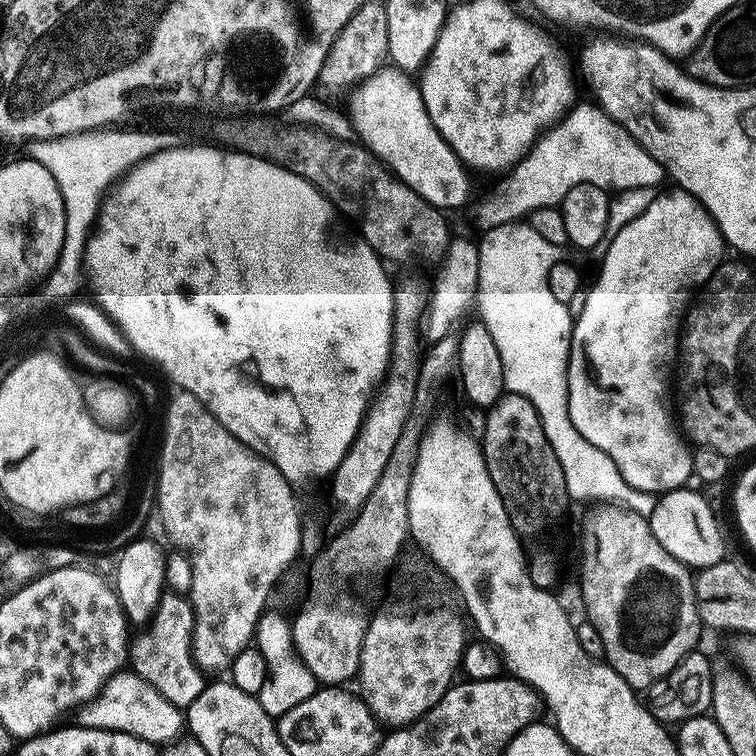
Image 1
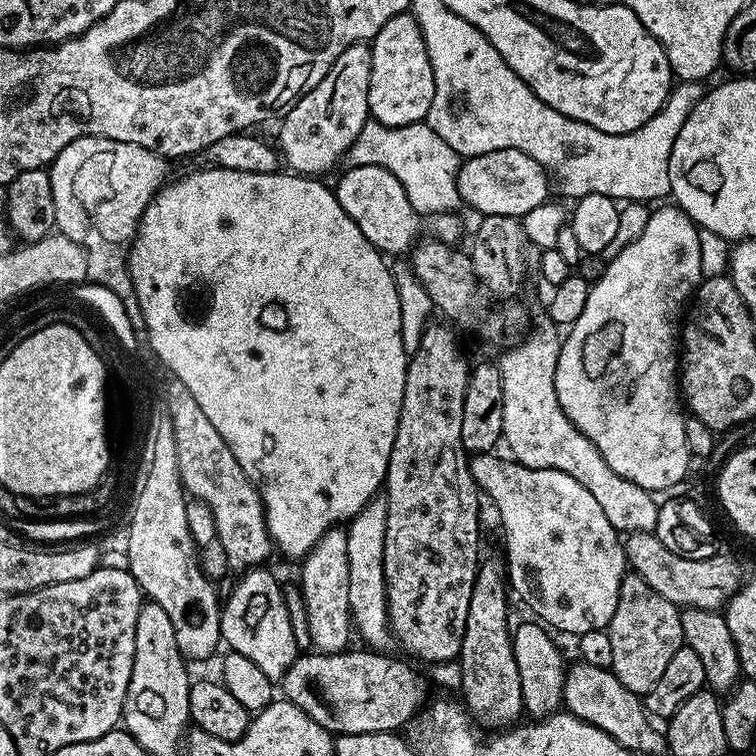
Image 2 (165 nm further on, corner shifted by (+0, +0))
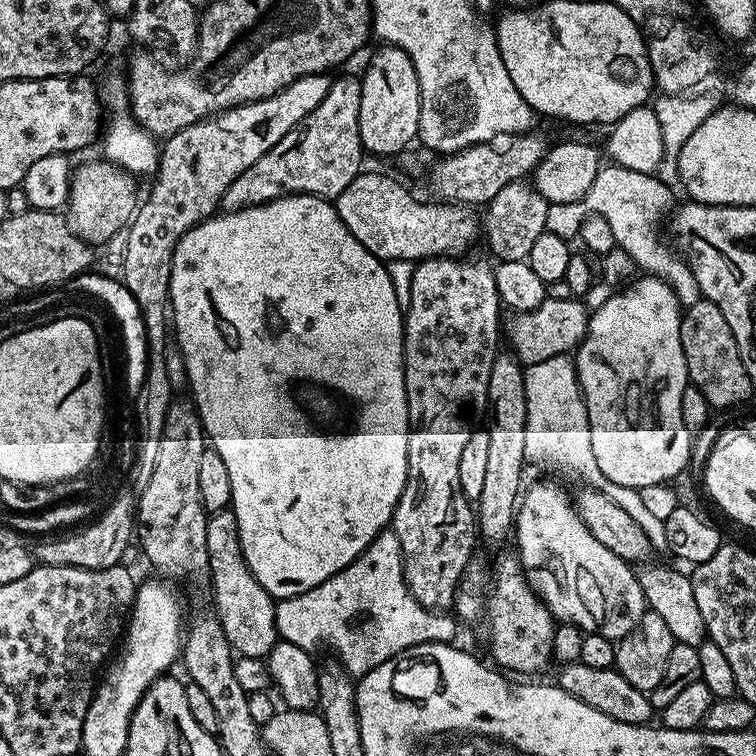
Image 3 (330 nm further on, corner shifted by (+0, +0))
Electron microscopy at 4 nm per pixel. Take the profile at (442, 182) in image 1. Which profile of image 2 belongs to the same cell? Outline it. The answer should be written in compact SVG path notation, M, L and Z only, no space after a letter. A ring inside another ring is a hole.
M492 148L481 156L472 156L460 165L455 184L461 201L469 209L486 216L515 216L521 218L536 206L550 200L549 173L536 161L531 151L523 148Z

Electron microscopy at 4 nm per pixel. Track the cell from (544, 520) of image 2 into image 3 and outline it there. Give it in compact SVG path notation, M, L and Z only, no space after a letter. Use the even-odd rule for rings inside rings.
M536 484L533 488L525 487L516 510L514 540L515 538L515 551L520 566L528 577L528 585L550 610L553 621L572 624L585 634L602 634L602 638L613 642L620 641L623 636L630 634L630 630L634 630L634 626L638 626L645 614L646 605L633 565L618 558L614 550L606 550L606 546L602 546L602 542L598 542L598 538L586 530L571 495L567 496L556 487L544 484Z

